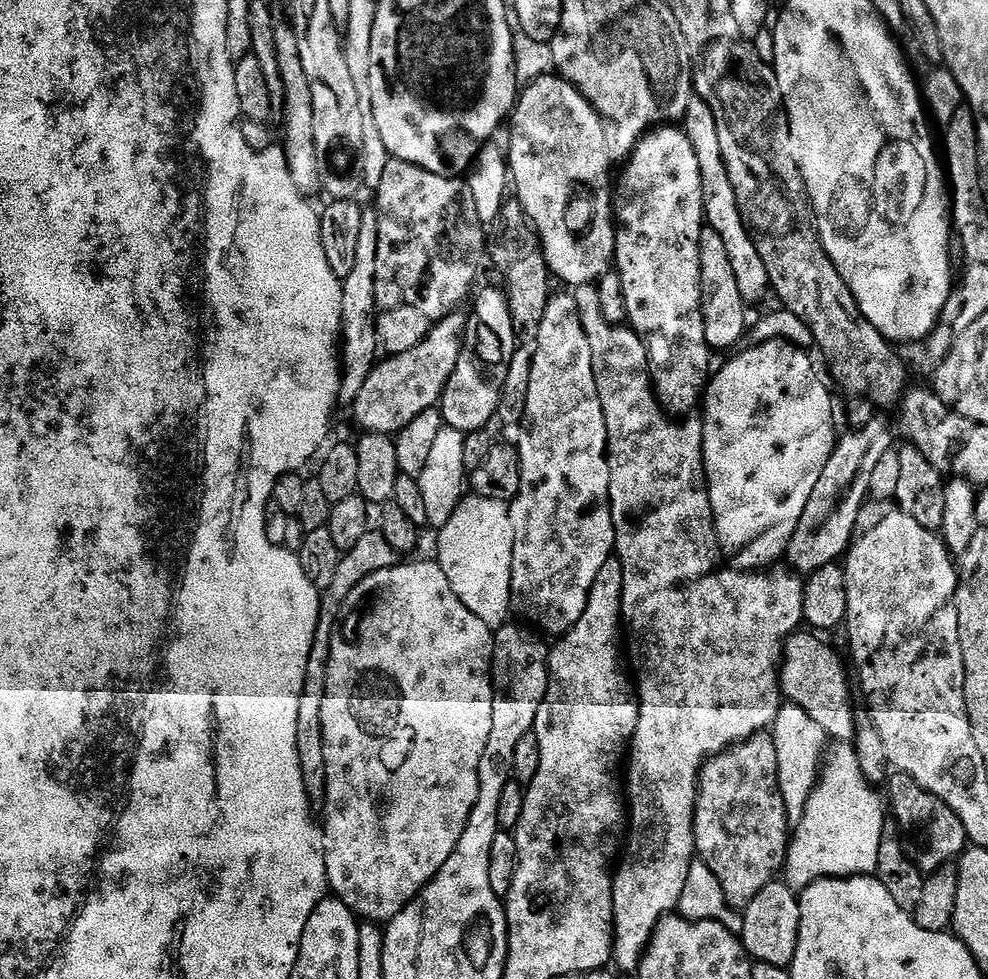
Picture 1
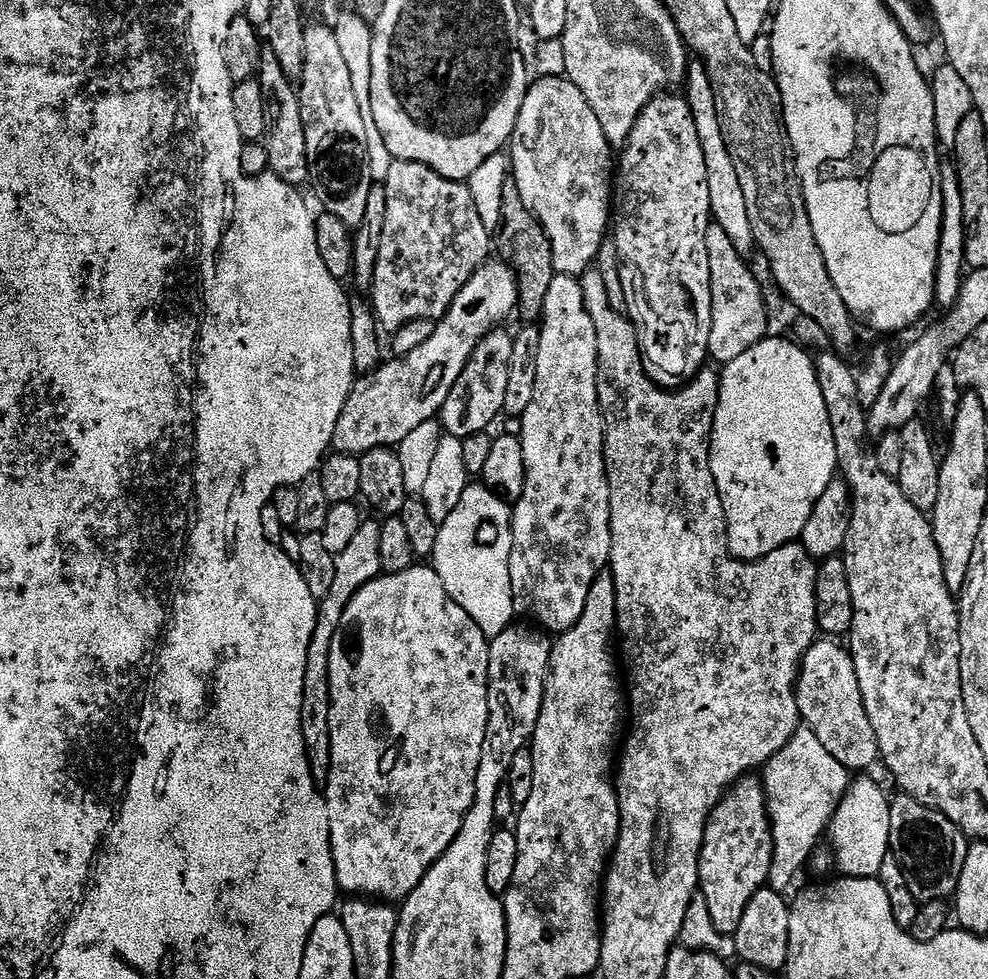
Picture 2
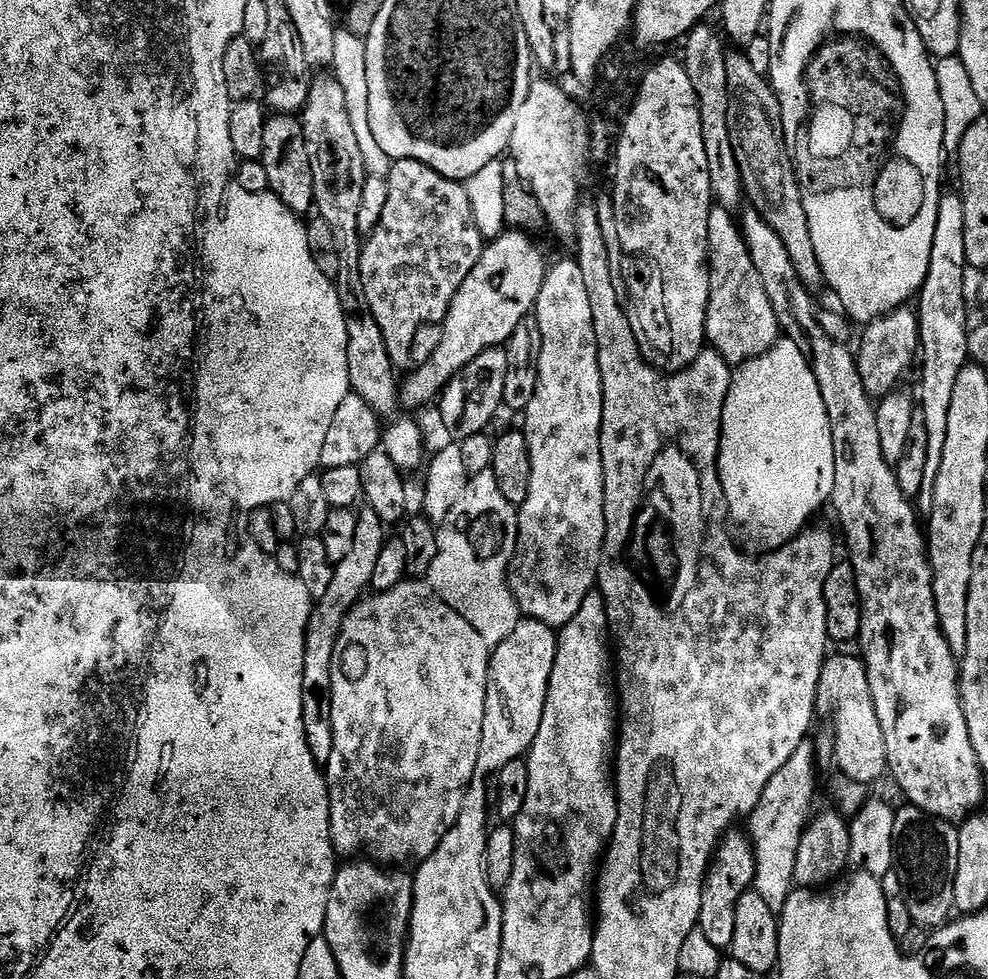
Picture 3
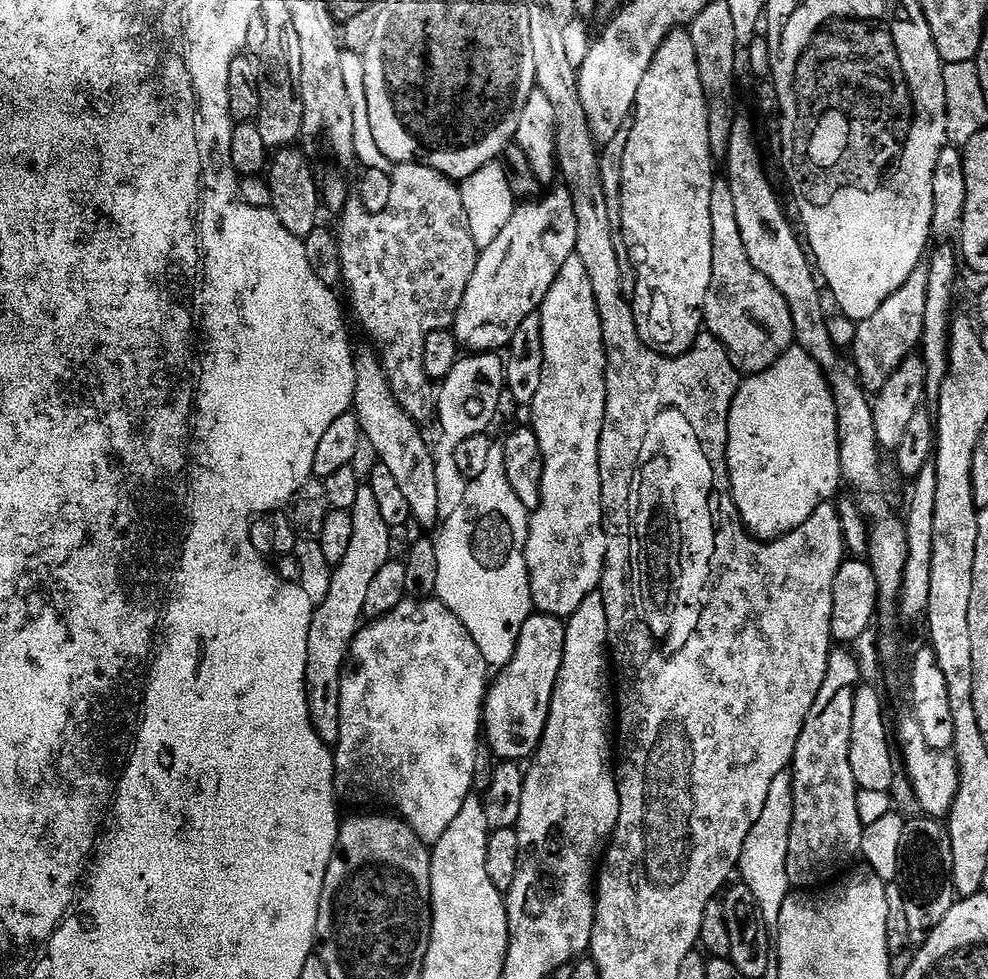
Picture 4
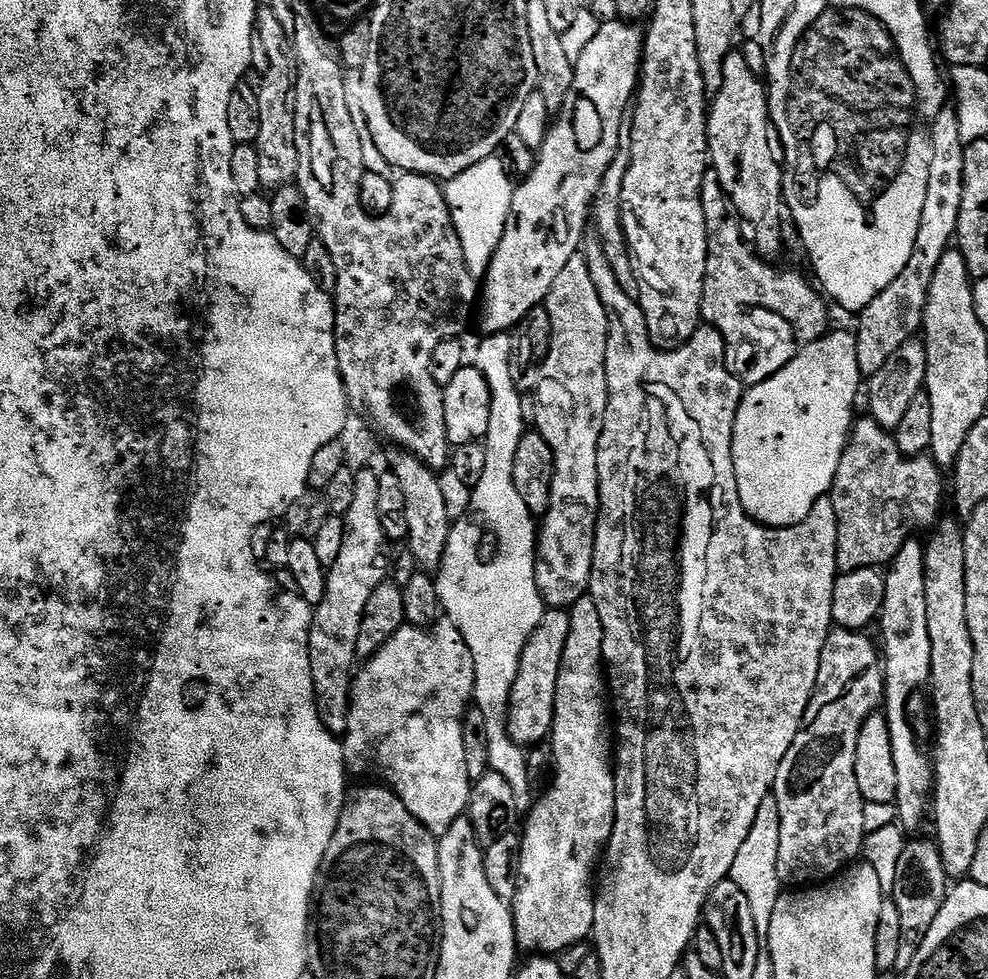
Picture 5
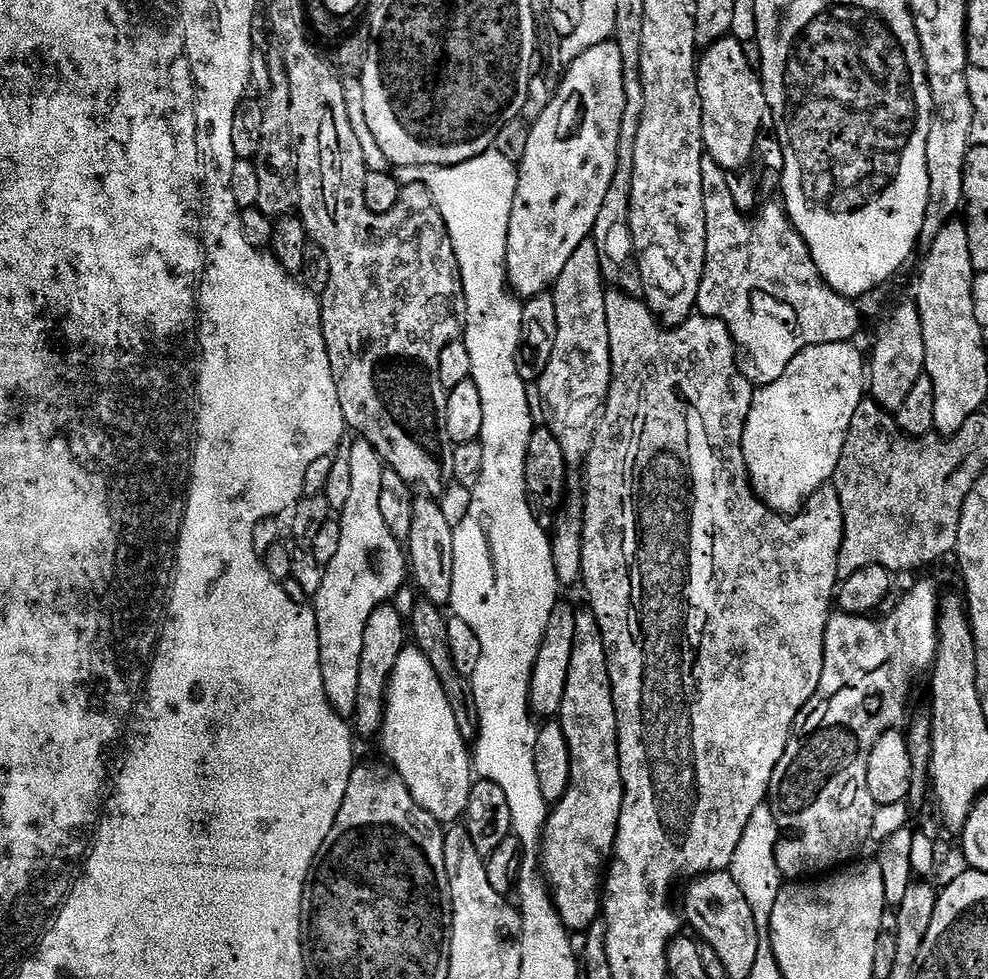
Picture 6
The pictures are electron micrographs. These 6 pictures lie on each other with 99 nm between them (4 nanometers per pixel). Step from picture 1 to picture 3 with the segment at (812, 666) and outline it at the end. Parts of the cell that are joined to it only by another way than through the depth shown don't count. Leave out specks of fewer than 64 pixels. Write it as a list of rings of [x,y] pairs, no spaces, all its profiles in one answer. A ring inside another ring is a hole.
[[[835,654],[829,655],[824,661],[822,666],[822,674],[818,678],[818,690],[816,691],[816,711],[823,714],[823,712],[829,712],[832,715],[832,729],[830,729],[831,735],[834,737],[834,761],[841,768],[843,779],[853,780],[859,784],[867,784],[869,786],[875,785],[875,780],[880,780],[883,776],[886,776],[888,772],[888,755],[886,754],[886,738],[882,738],[882,726],[878,726],[878,710],[874,710],[874,698],[870,694],[870,678],[866,674],[866,666],[863,659],[859,655],[853,654],[853,656],[835,656]]]

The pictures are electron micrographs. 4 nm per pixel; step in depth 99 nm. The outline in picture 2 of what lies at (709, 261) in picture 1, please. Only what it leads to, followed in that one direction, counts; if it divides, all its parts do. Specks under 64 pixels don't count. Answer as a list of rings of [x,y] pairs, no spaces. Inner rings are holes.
[[[709,223],[706,230],[706,254],[710,254],[710,286],[712,287],[712,325],[708,354],[720,366],[734,362],[738,354],[746,354],[750,346],[769,335],[768,308],[764,305],[764,292],[748,269],[749,261],[738,254],[726,230]]]

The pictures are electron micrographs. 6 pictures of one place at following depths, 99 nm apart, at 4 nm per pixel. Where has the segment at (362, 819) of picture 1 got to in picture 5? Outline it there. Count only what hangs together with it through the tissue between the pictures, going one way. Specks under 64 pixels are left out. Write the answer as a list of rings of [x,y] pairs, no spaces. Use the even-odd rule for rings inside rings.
[[[447,618],[437,619],[430,628],[416,628],[410,623],[405,623],[404,627],[396,631],[394,638],[390,638],[386,646],[382,646],[371,658],[363,661],[362,667],[355,673],[352,682],[352,705],[348,711],[348,730],[342,737],[347,771],[352,774],[372,772],[377,764],[380,767],[380,776],[384,779],[381,781],[391,788],[398,798],[402,798],[406,810],[410,810],[410,814],[414,814],[418,822],[426,825],[433,834],[443,834],[446,830],[450,830],[452,823],[461,819],[469,811],[469,800],[474,781],[466,774],[466,750],[462,747],[462,734],[464,733],[464,714],[469,711],[473,703],[475,690],[474,654],[470,654],[470,646],[466,646],[456,624]]]

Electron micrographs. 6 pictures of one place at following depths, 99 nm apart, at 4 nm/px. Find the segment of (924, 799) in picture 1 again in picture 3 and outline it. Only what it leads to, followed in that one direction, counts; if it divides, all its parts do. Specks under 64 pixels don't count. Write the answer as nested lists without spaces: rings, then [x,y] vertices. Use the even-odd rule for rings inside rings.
[[[903,807],[896,808],[894,818],[894,868],[904,886],[913,925],[939,930],[949,923],[956,906],[954,878],[958,874],[960,829],[953,821],[931,816],[920,808]]]

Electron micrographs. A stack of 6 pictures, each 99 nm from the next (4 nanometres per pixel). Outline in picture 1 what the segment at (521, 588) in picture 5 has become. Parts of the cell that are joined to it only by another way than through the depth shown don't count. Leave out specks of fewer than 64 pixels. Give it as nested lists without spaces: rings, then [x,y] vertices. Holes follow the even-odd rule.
[[[475,494],[465,495],[450,522],[439,529],[440,541],[436,544],[435,555],[454,594],[458,594],[462,606],[466,606],[474,618],[482,618],[482,622],[493,630],[505,627],[512,612],[514,526],[508,510],[509,505],[502,502]]]

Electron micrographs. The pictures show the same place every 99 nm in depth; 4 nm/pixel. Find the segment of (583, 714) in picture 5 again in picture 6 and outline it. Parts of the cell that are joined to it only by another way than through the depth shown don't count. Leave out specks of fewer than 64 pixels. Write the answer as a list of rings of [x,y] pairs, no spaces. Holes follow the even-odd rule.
[[[580,610],[576,614],[574,652],[570,654],[570,668],[558,722],[564,728],[566,742],[570,748],[572,780],[568,784],[566,794],[549,811],[548,821],[544,825],[544,872],[548,875],[550,895],[560,921],[564,923],[565,928],[580,934],[590,925],[597,923],[602,912],[602,873],[616,846],[618,818],[622,814],[624,801],[624,783],[620,773],[620,738],[616,734],[616,707],[608,673],[608,652],[604,648],[604,639],[596,616],[590,610]]]

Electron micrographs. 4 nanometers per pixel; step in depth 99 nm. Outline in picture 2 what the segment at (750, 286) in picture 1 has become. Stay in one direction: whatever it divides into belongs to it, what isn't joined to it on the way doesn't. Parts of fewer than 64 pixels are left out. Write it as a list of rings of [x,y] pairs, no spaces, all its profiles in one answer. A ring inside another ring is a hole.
[[[696,58],[689,63],[686,77],[686,99],[694,124],[698,126],[698,138],[702,142],[702,154],[706,154],[706,174],[710,186],[711,219],[730,238],[732,245],[742,257],[751,257],[756,248],[756,239],[750,226],[750,213],[746,211],[746,194],[742,194],[742,182],[738,182],[738,170],[734,170],[734,158],[730,158],[730,150],[726,150],[726,138],[722,138],[722,126],[718,122],[718,106],[714,102],[714,86],[708,73],[705,61]]]

